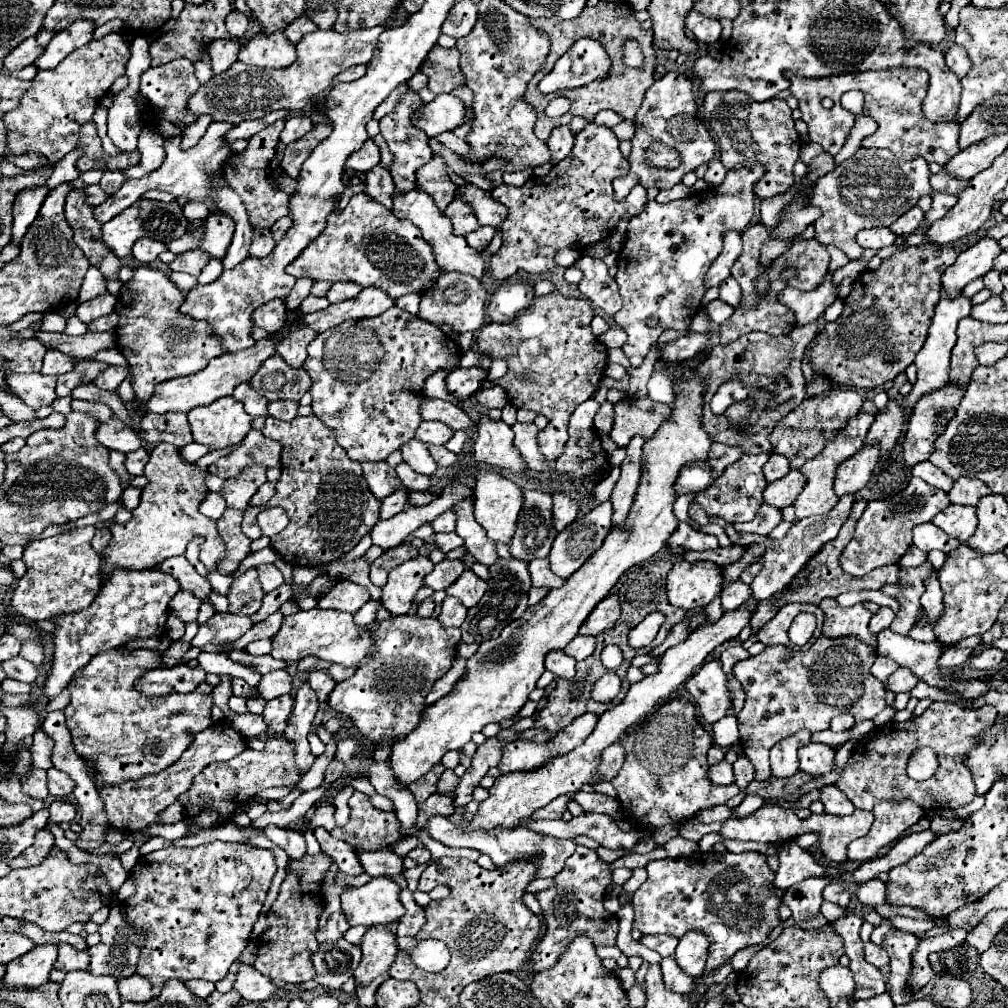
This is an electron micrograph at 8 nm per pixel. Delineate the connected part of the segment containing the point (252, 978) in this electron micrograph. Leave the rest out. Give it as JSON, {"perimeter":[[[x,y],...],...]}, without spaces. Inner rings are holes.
{"perimeter":[[[239,966],[233,988],[247,1002],[263,1002],[263,1000],[271,998],[277,992],[273,982],[267,976],[259,974],[253,966]]]}

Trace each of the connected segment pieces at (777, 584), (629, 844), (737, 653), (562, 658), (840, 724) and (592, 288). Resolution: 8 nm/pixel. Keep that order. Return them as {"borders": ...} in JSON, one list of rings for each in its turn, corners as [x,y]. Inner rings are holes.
{"borders":[[[[843,496],[839,498],[839,502],[835,504],[835,508],[825,514],[825,516],[811,516],[811,518],[803,518],[799,520],[797,524],[791,526],[791,530],[781,538],[781,540],[773,540],[773,538],[763,538],[763,536],[758,534],[742,533],[735,530],[731,523],[728,523],[724,530],[734,545],[741,545],[743,547],[748,547],[753,543],[763,544],[765,546],[765,562],[763,562],[763,568],[761,572],[753,578],[753,582],[749,584],[753,596],[757,600],[767,600],[771,598],[775,592],[783,590],[785,586],[791,584],[791,580],[795,578],[795,574],[805,566],[805,562],[815,556],[815,552],[829,540],[833,540],[837,534],[839,534],[839,528],[841,524],[847,520],[849,512],[851,512],[851,506],[853,506],[853,496]]],[[[583,812],[581,816],[575,816],[571,822],[565,820],[525,820],[527,828],[533,832],[541,832],[555,838],[575,838],[575,836],[587,836],[597,840],[601,846],[609,850],[631,850],[641,834],[639,832],[623,832],[617,828],[615,820],[607,814],[595,814],[595,812]]],[[[731,646],[727,648],[723,654],[721,654],[721,664],[723,664],[723,672],[725,674],[731,674],[733,670],[733,664],[737,664],[739,660],[747,660],[749,658],[749,652],[743,648],[743,646]]],[[[561,650],[549,652],[545,658],[545,668],[549,672],[553,672],[557,678],[565,678],[571,680],[575,676],[575,660],[571,656],[567,656]]],[[[843,714],[843,716],[837,716],[837,718],[831,720],[831,730],[843,732],[843,730],[849,730],[853,724],[855,724],[855,720],[849,714]]],[[[583,254],[573,266],[583,272],[583,280],[579,282],[581,294],[599,306],[607,316],[613,316],[621,308],[621,296],[615,280],[609,276],[607,266],[601,258],[593,258]]]]}

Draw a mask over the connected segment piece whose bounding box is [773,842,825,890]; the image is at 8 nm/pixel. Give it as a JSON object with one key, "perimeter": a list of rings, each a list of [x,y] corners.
{"perimeter":[[[797,842],[781,846],[777,856],[779,856],[779,870],[775,874],[773,884],[779,890],[787,890],[805,878],[825,874],[825,868],[821,868],[807,850],[799,848]]]}

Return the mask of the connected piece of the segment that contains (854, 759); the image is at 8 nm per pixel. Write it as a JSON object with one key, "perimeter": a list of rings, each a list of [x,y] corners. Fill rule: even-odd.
{"perimeter":[[[933,702],[921,716],[907,722],[887,722],[885,728],[873,728],[869,734],[859,738],[853,746],[853,754],[847,766],[841,770],[835,786],[853,802],[855,808],[873,810],[881,798],[911,798],[923,810],[955,810],[969,804],[975,798],[975,784],[969,768],[961,764],[961,756],[975,746],[975,736],[989,730],[995,724],[997,710],[985,706],[981,710],[965,710],[947,702]],[[919,748],[933,748],[937,752],[939,768],[931,780],[922,782],[910,779],[905,772],[911,754]]]}

